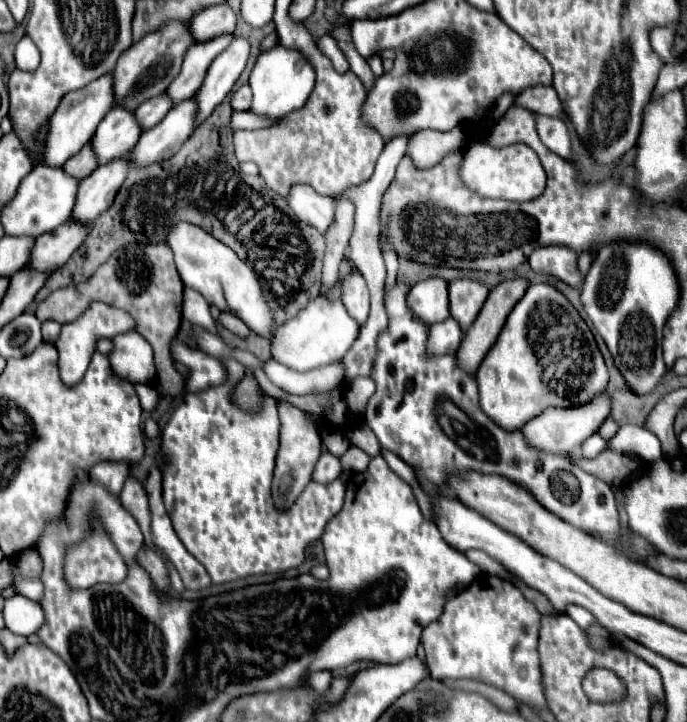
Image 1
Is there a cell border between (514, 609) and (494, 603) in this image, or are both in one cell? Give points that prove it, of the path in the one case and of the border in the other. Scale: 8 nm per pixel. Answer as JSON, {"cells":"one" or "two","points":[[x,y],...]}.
{"cells":"one","points":[[504,605]]}

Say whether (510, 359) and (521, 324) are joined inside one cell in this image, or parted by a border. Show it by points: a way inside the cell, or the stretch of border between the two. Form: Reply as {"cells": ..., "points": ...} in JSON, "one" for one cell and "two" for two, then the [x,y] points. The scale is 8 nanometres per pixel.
{"cells":"one","points":[[519,342]]}

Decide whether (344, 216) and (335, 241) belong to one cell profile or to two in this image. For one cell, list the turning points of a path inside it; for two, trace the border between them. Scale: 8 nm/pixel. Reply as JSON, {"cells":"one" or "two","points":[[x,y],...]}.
{"cells":"one","points":[[340,229]]}

